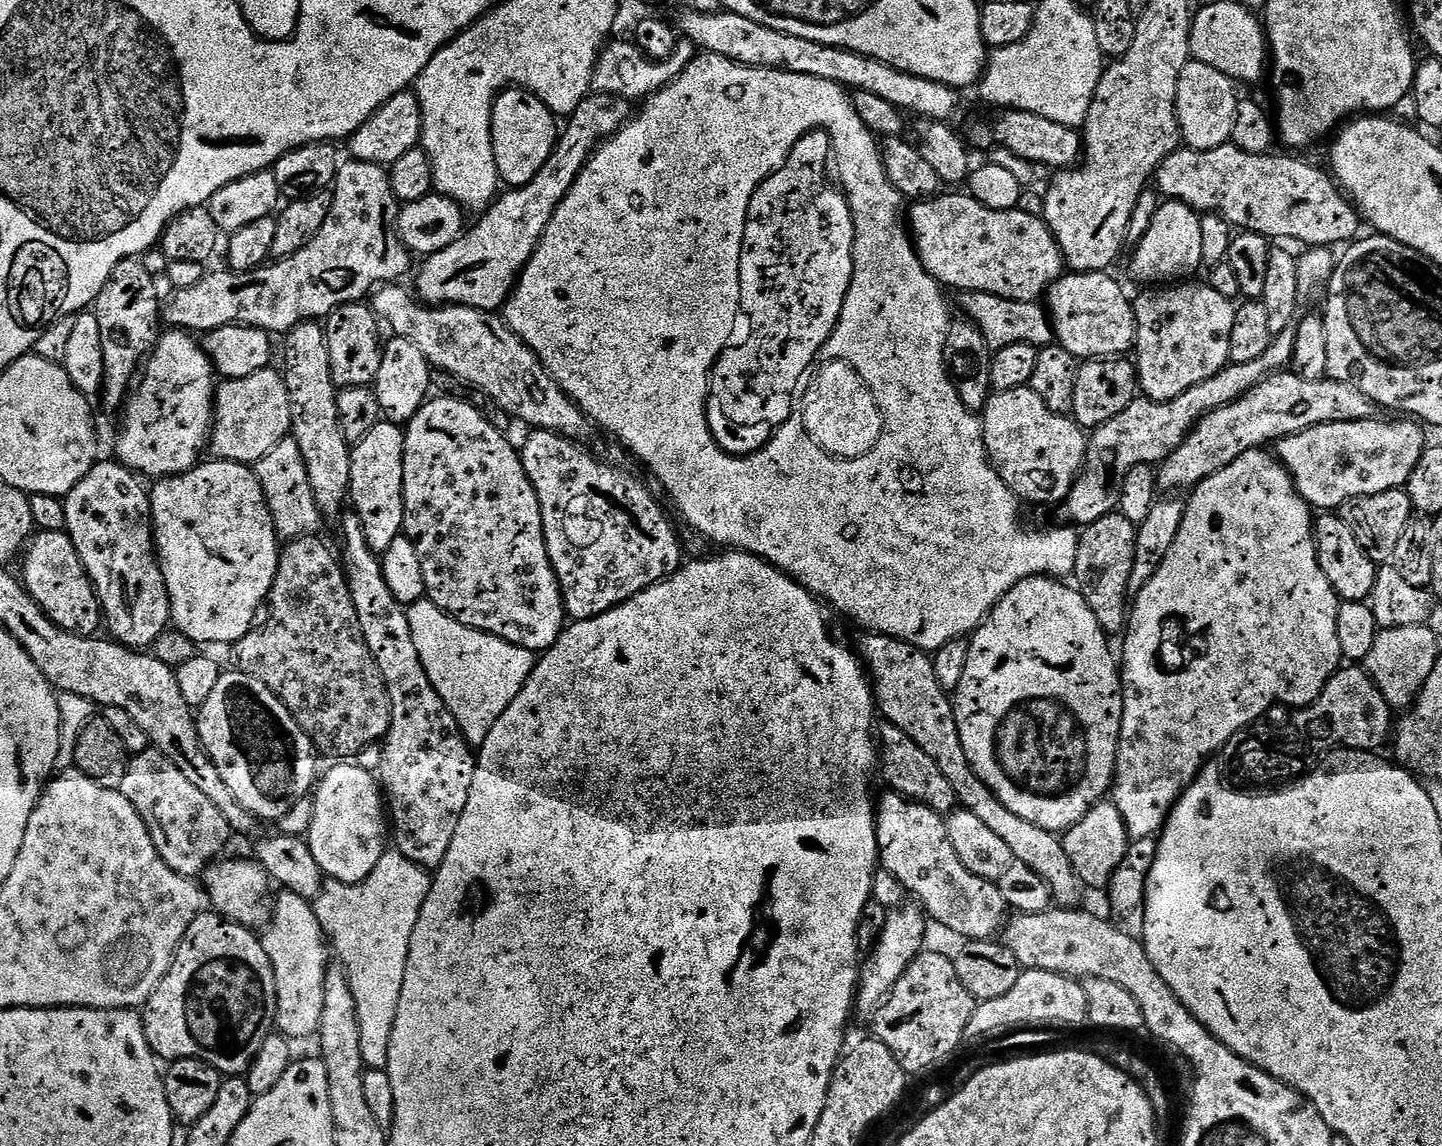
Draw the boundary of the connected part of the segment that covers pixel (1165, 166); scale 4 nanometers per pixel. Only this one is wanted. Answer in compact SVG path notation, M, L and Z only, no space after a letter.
M1231 142L1209 152L1195 152L1193 148L1181 147L1160 163L1154 184L1165 197L1186 203L1200 214L1219 214L1229 224L1245 232L1257 232L1269 238L1281 236L1284 240L1301 240L1304 246L1344 246L1355 241L1358 236L1356 231L1362 225L1362 216L1335 179L1325 169L1324 173L1304 160L1295 160L1292 157L1295 155L1276 155L1244 152Z

